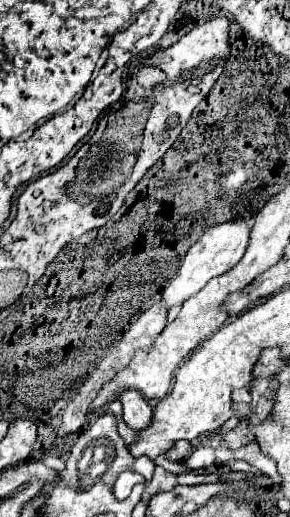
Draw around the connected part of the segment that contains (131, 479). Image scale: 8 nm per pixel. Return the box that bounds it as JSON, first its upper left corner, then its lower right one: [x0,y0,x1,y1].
[114,471,144,501]

